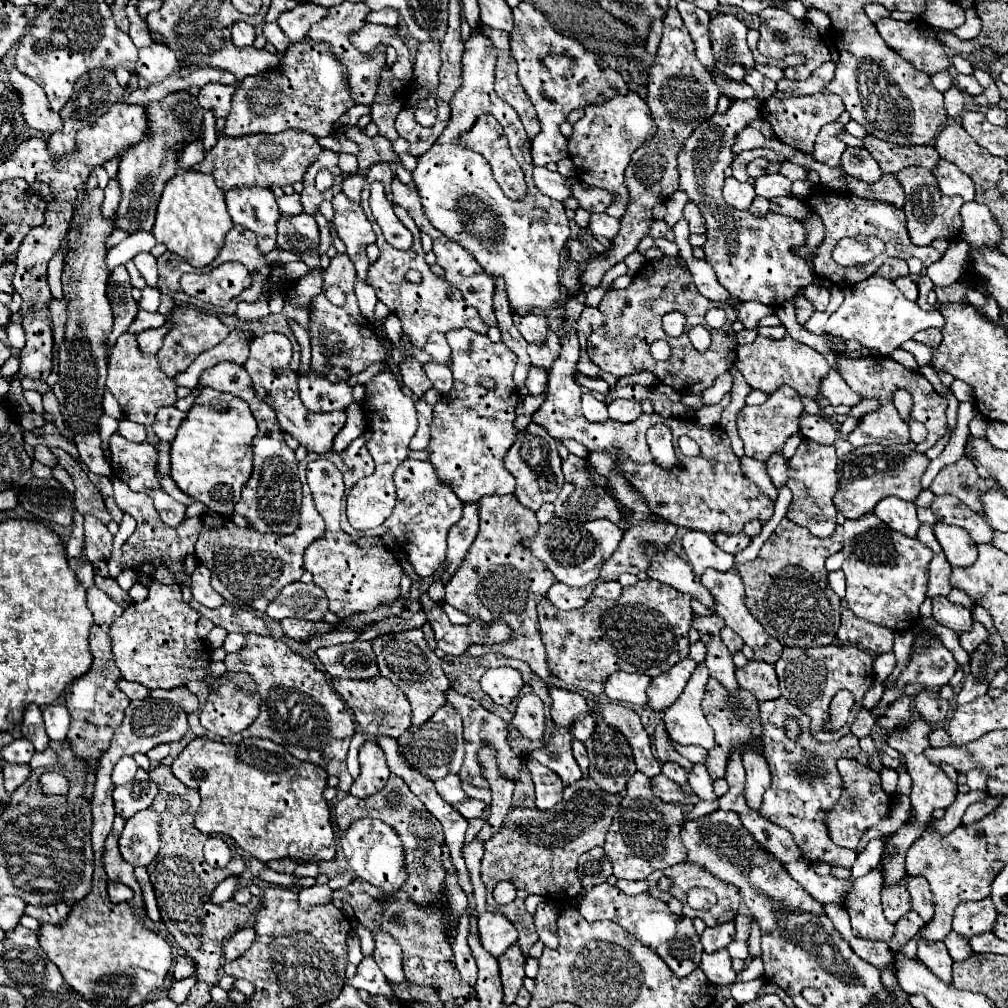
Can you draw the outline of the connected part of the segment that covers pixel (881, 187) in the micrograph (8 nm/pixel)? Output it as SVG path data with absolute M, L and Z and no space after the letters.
M844 173L844 181L846 181L846 187L850 193L858 195L858 197L866 197L866 199L876 199L876 201L884 201L884 203L890 203L898 209L904 207L904 189L900 187L900 183L896 183L896 177L894 175L884 175L878 183L874 185L868 185L860 179L854 179L852 175L846 175Z

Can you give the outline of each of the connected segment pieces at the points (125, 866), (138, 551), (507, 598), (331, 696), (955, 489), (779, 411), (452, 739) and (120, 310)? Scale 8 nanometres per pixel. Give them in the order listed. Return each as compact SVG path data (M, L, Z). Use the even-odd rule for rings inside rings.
M116 815L114 819L114 827L106 839L106 853L104 853L104 867L106 867L106 875L110 881L120 881L124 885L128 885L134 891L134 903L138 913L144 917L146 909L144 909L144 901L142 901L142 889L134 877L134 867L130 863L126 863L118 851L118 837L120 831L124 827L124 819L120 815Z
M114 479L114 499L118 507L126 513L130 513L136 519L136 531L128 537L124 543L124 569L132 569L136 573L144 573L152 579L158 579L160 583L190 583L190 579L184 575L182 563L188 553L194 553L194 543L198 539L198 533L202 529L202 519L186 519L186 523L180 523L178 527L168 527L160 515L154 509L154 503L148 495L132 491L126 483Z
M514 493L510 495L496 495L496 497L484 497L480 503L480 533L474 539L464 563L454 573L454 577L446 583L446 599L452 607L460 609L462 613L470 615L472 619L480 617L482 621L492 619L504 619L512 625L514 637L506 643L480 645L473 644L468 652L473 657L479 657L486 653L499 653L520 659L530 665L530 669L548 685L556 683L556 677L552 675L548 661L546 661L546 647L540 639L540 629L536 623L536 603L542 595L556 583L556 577L552 571L542 563L538 557L532 555L532 551L522 545L522 537L534 537L538 533L540 523L536 521L534 511L524 507Z
M246 633L246 645L236 653L228 653L226 659L224 659L224 665L228 667L228 671L248 673L254 679L256 689L260 693L260 715L258 715L258 719L246 731L238 733L236 739L242 739L242 737L270 739L270 741L282 745L296 759L320 763L320 767L324 767L324 771L328 775L336 775L340 779L338 787L342 791L350 791L352 777L346 769L346 753L348 753L350 739L356 733L356 725L354 725L352 717L348 715L346 703L340 699L340 695L336 695L336 691L332 691L332 685L326 683L328 679L326 679L324 671L316 669L308 659L296 655L286 643L276 641L272 637L256 635L256 633Z
M962 455L956 463L944 467L936 479L930 485L930 491L934 495L956 495L962 503L966 503L972 511L984 515L980 501L978 501L978 491L986 491L986 489L1000 489L996 487L996 483L992 483L992 479L982 479L974 467L974 463Z
M780 387L778 391L774 391L770 395L770 399L764 405L746 405L740 413L738 413L738 433L740 439L744 441L744 449L748 457L754 457L758 461L768 461L768 457L776 451L780 451L786 443L786 439L794 433L798 433L798 417L802 413L802 403L800 403L800 395L796 391L792 391L792 387Z
M448 705L436 711L436 715L432 715L432 719L428 719L424 725L410 727L406 733L402 733L398 743L400 743L400 753L408 761L408 765L432 781L446 777L448 773L460 771L462 761L464 761L460 715L456 715L456 711L452 711L452 707Z
M124 265L116 267L110 277L108 277L108 299L110 299L110 307L114 311L114 329L110 333L108 339L108 355L110 355L110 347L112 343L116 343L116 339L126 333L128 325L134 321L138 309L136 309L136 301L132 297L132 285L130 285L130 275L126 271Z

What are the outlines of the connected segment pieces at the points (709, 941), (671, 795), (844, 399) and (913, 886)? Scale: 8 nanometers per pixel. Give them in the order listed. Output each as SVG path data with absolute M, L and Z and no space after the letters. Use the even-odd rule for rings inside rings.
M732 921L724 923L720 927L706 927L706 931L700 937L702 945L704 945L704 951L706 953L714 953L718 949L724 949L732 941L734 933L736 931L734 931L734 923Z
M656 775L654 777L654 781L652 781L658 789L656 789L656 793L662 797L662 799L666 799L668 803L682 803L684 799L688 799L688 795L682 791L682 787L678 785L678 783L674 783L672 779L668 779L666 775Z
M830 369L830 373L822 379L822 397L826 397L832 405L856 405L860 397L844 383L838 371Z
M920 875L908 877L908 893L912 897L912 909L928 923L932 919L932 893L928 889L928 881Z

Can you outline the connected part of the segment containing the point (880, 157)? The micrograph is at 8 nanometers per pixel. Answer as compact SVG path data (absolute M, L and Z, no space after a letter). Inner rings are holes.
M874 135L864 137L864 147L870 151L870 155L878 161L884 173L896 173L912 165L922 165L926 169L934 169L940 161L940 155L934 147L898 147L892 143L886 143L882 139L876 139Z

